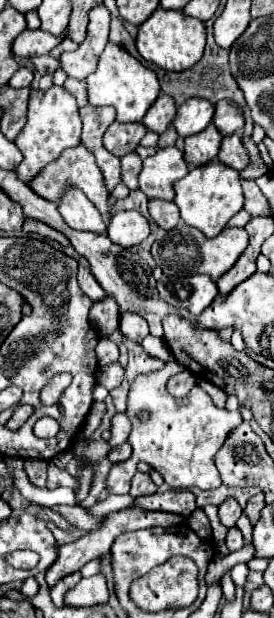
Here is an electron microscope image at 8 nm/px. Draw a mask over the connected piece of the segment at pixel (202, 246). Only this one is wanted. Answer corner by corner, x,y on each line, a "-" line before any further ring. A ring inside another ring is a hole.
181,221
177,227
173,227
171,231
165,231
159,239
155,239
155,243
151,247
151,255
157,263
157,267
161,267
165,275
199,275
199,273
205,273
213,281
217,281
241,257
241,253
247,247
247,241
249,239
247,239
245,229
225,227
217,237
207,239
199,229
193,229

